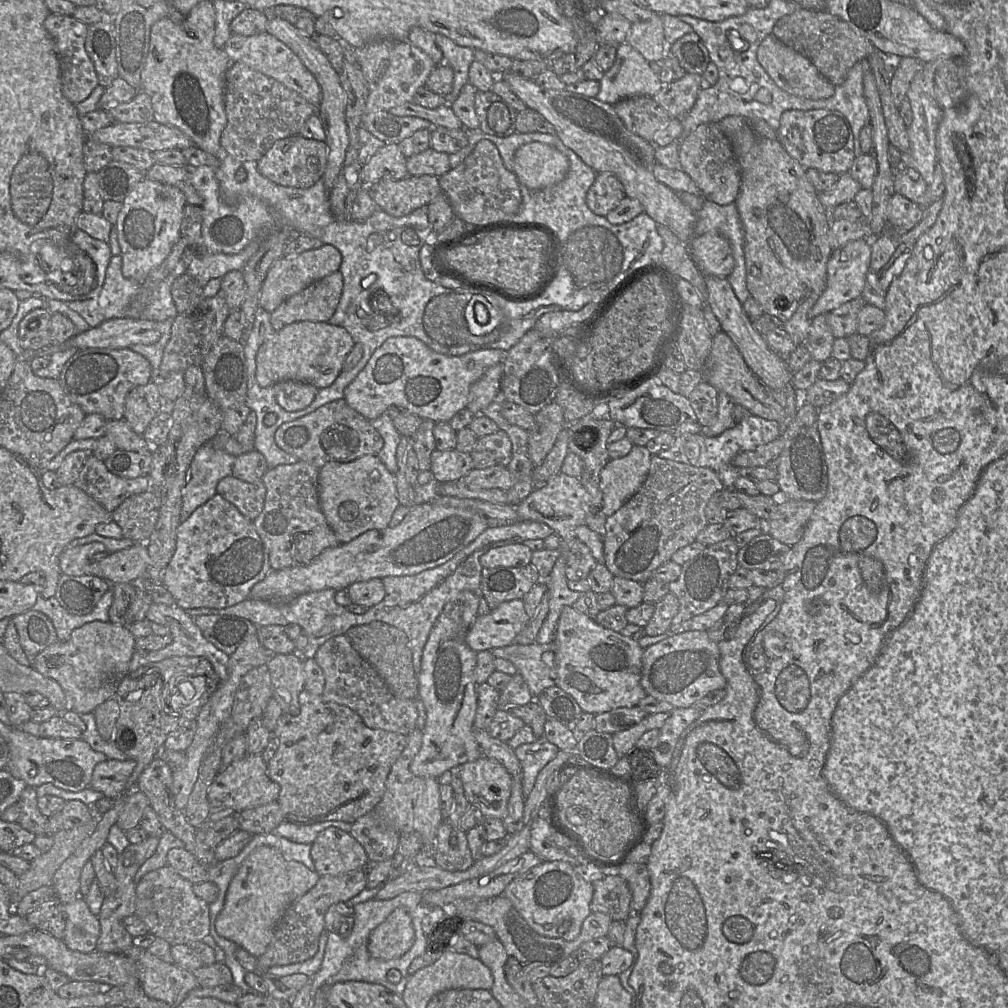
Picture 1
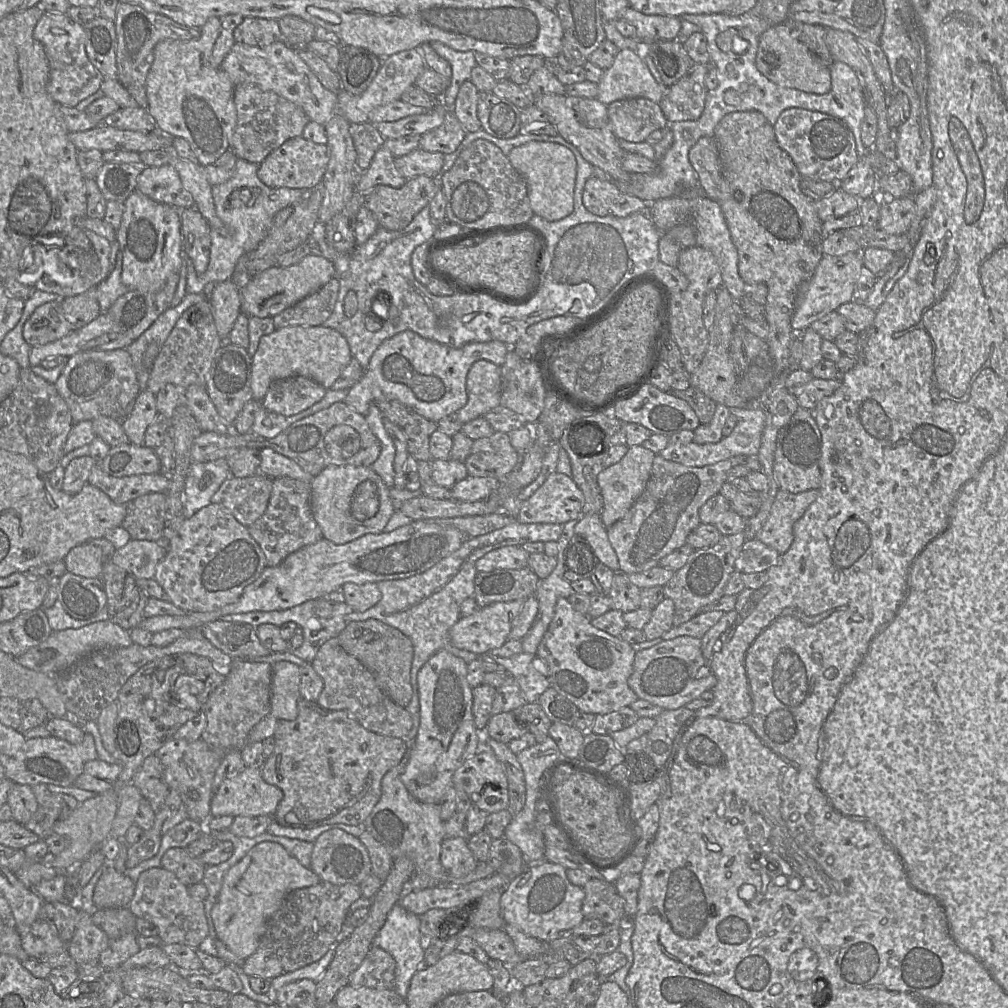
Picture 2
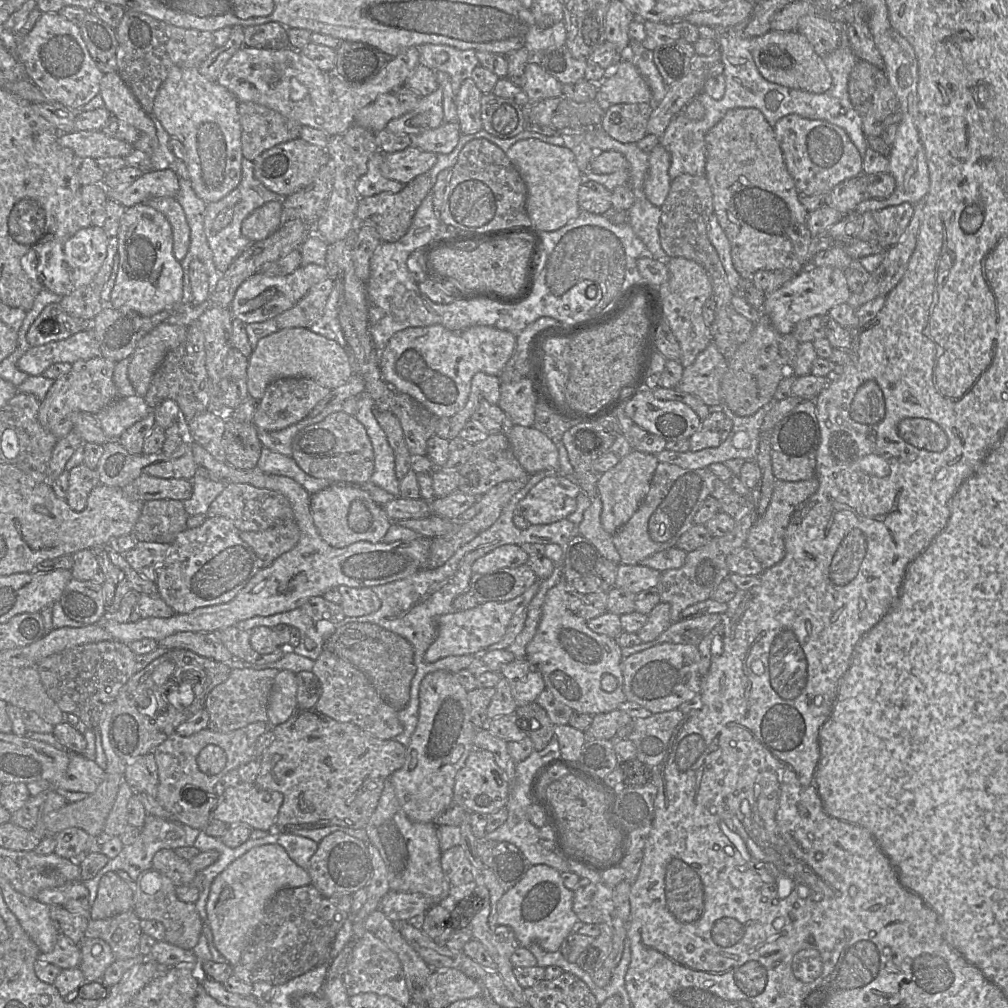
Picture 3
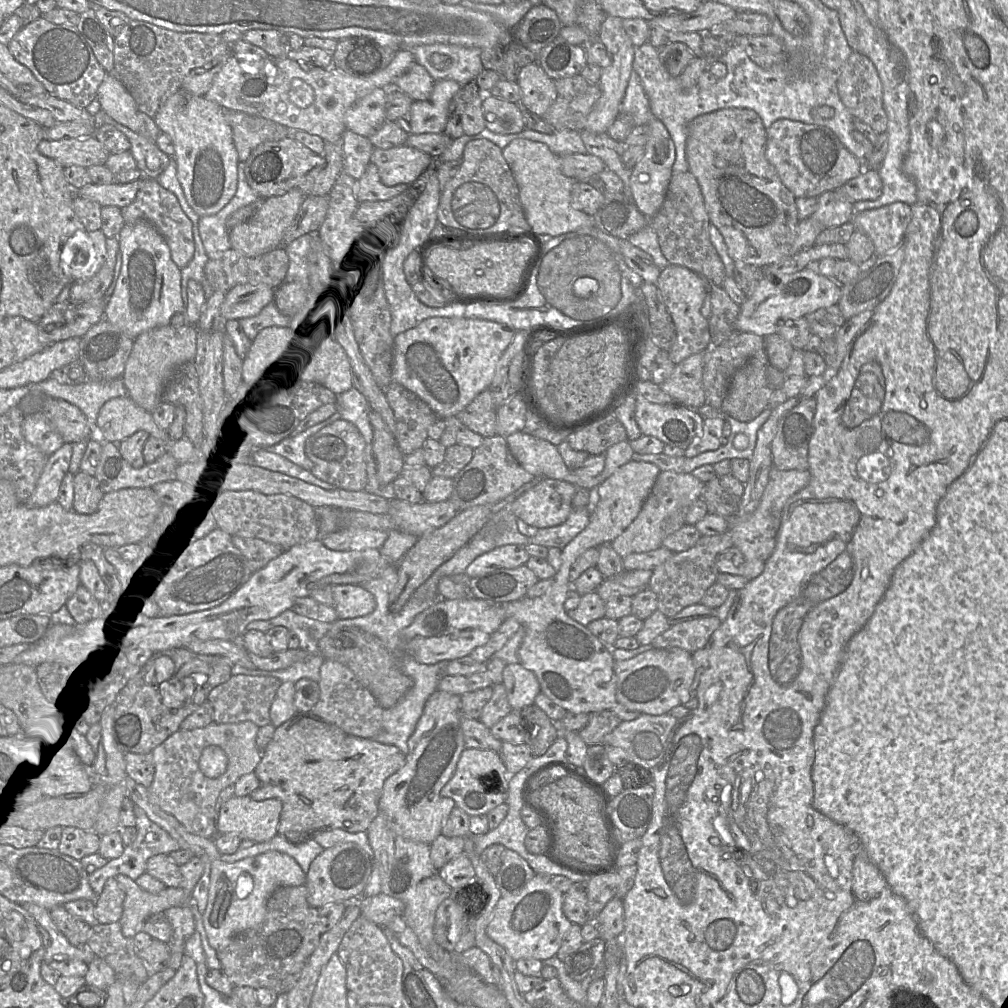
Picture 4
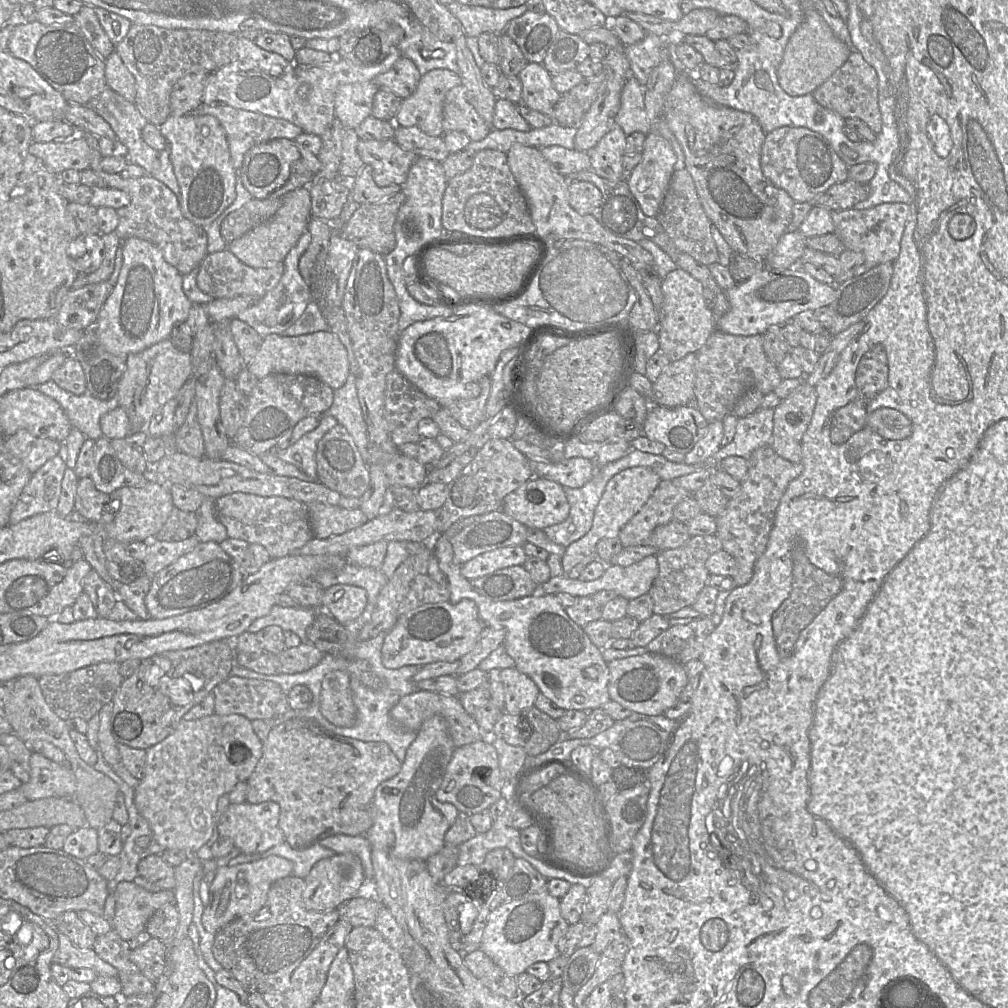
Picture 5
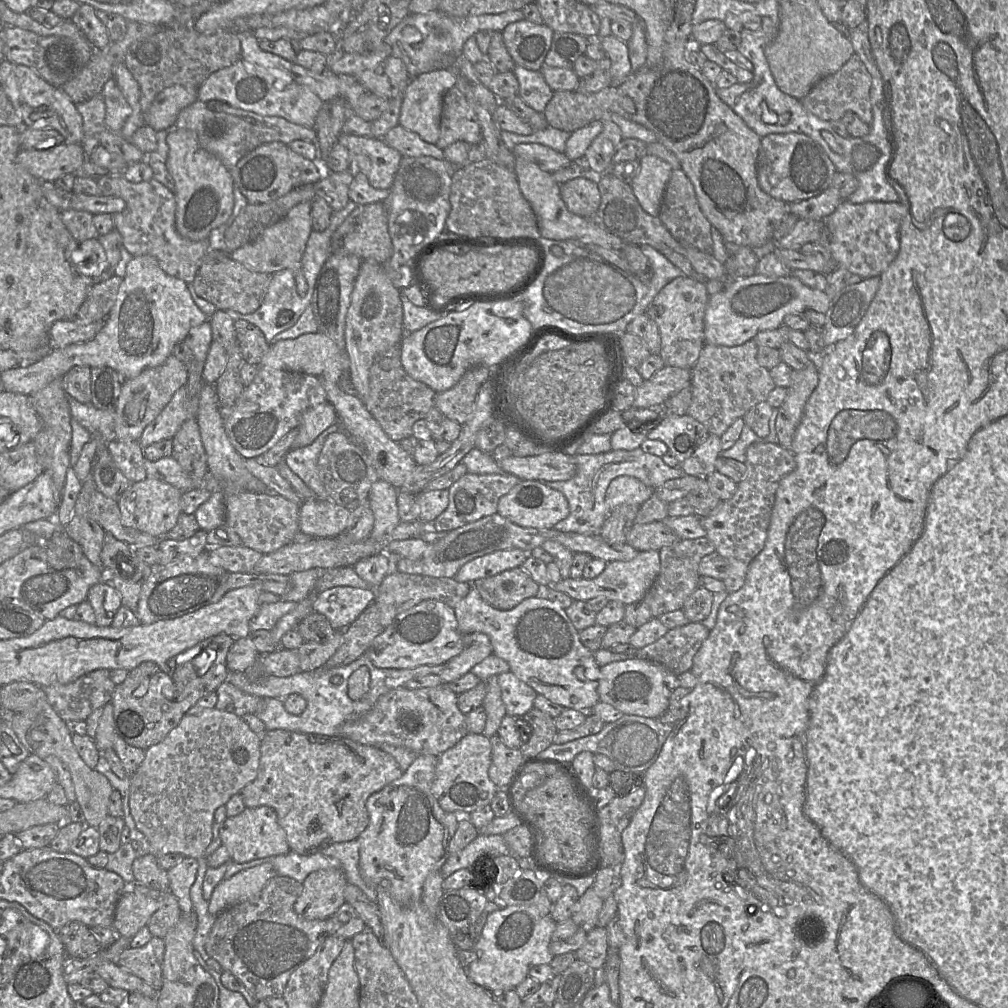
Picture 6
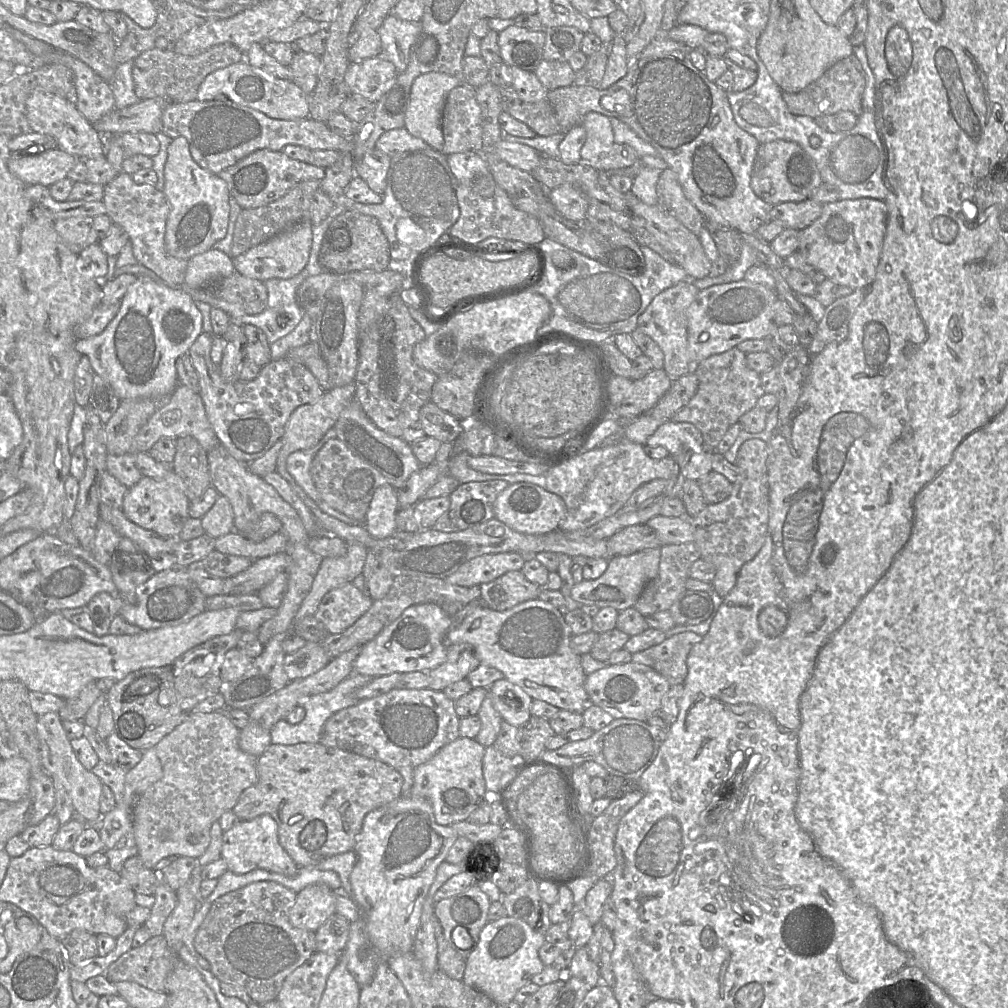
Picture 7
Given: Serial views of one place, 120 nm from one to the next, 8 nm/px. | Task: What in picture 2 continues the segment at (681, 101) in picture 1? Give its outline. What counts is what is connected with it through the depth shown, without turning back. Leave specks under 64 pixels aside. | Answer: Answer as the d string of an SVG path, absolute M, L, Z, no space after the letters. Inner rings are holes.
M692 63L686 74L666 89L659 105L669 123L694 121L702 115L708 91L705 77L710 65Z

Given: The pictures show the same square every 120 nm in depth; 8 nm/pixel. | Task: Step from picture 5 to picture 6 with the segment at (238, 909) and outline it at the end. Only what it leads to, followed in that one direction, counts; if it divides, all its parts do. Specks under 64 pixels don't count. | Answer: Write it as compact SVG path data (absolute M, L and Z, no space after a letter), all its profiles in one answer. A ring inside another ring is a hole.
M263 863L222 880L212 893L208 906L209 913L218 915L231 906L258 896L267 882L275 876L277 872L272 864Z

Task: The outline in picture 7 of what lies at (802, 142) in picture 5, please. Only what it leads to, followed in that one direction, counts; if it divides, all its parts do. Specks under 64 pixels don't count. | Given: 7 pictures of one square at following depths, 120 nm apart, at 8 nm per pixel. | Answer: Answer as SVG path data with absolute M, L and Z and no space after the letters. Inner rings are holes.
M774 140L759 146L751 176L751 188L766 203L776 206L784 202L804 201L811 198L813 191L822 182L815 161L796 142Z

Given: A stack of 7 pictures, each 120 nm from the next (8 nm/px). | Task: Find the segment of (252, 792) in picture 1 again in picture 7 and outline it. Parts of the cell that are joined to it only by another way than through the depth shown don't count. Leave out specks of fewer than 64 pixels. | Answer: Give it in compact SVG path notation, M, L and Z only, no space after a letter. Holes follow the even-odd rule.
M269 814L248 821L238 821L231 829L223 832L221 858L225 860L228 870L238 875L255 869L264 869L294 877L299 869L280 845L277 823Z

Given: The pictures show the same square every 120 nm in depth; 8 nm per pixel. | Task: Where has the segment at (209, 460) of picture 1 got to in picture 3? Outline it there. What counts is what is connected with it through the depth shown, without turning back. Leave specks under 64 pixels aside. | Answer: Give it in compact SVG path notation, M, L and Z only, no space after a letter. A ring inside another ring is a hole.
M204 468L198 469L191 479L193 493L183 501L188 516L207 515L210 504L224 490L227 482L210 479Z

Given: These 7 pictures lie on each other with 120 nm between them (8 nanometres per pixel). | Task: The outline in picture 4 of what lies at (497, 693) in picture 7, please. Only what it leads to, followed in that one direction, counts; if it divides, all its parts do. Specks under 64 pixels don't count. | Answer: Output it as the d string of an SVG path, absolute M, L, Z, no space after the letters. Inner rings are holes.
M520 663L507 664L502 672L507 699L513 711L534 704L535 697L541 692L535 674Z

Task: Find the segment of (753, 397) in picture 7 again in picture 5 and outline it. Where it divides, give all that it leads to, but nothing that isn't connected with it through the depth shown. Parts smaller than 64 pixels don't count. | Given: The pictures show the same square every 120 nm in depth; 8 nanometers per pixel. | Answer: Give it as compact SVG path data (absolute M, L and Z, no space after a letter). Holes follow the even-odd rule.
M716 329L696 353L695 407L709 423L723 421L731 414L739 398L749 388L755 387L766 395L783 380L778 368L767 358L760 334L739 336Z

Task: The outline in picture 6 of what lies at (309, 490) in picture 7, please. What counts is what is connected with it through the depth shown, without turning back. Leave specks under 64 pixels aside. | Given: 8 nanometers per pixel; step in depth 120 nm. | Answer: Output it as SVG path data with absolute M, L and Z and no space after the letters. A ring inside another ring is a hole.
M338 423L333 424L323 431L311 445L290 450L283 459L292 472L311 489L314 496L320 499L330 500L326 488L319 478L318 458L326 438L331 433L341 430Z

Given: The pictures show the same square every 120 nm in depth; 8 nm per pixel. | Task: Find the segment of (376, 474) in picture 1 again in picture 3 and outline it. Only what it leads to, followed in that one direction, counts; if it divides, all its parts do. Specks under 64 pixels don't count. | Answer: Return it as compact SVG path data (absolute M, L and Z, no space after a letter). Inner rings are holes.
M331 484L310 497L314 525L322 539L334 548L344 548L360 541L381 542L392 523L382 506L357 485Z

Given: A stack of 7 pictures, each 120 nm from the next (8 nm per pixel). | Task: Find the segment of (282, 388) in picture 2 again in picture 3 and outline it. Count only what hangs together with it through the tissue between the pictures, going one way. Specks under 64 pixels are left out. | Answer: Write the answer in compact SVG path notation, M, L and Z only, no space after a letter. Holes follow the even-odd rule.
M277 378L271 382L253 418L257 431L280 431L309 416L311 410L322 401L331 390L320 386L309 378Z

